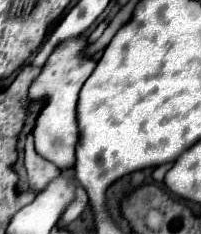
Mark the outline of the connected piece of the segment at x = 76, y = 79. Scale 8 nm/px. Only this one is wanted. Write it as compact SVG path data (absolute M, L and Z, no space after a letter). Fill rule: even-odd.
M81 37L69 39L55 53L49 57L49 61L43 65L41 75L33 81L31 97L33 99L45 99L45 107L37 117L37 125L33 129L35 135L35 149L41 157L49 159L55 163L59 169L67 169L75 165L75 143L77 143L77 117L75 117L75 107L77 107L77 97L87 81L87 77L95 69L95 61L83 59L81 51L85 49L87 41Z

